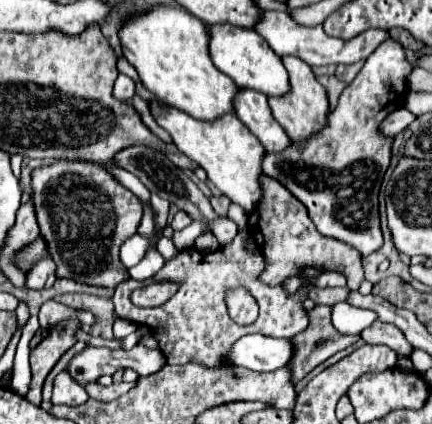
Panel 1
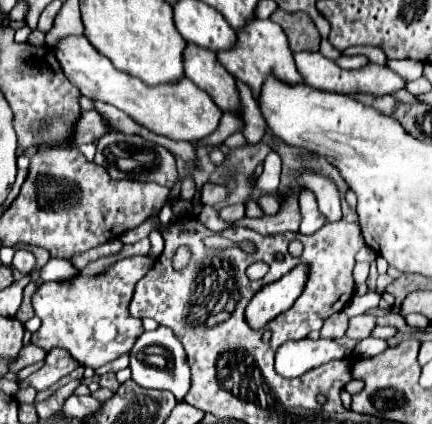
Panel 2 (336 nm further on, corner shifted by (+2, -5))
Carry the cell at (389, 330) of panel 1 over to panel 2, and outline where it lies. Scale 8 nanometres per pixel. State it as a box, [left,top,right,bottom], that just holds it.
[347,314,375,340]

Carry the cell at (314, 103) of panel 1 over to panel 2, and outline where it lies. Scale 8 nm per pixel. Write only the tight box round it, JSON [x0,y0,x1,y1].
[217,18,301,98]

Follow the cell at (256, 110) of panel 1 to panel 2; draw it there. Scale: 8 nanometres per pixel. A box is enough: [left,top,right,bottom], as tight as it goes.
[183,42,241,112]

